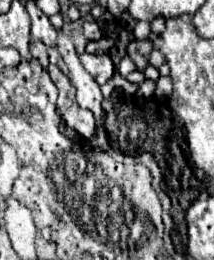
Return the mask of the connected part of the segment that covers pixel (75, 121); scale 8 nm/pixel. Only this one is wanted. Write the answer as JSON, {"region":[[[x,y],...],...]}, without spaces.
{"region":[[[48,66],[48,74],[52,78],[52,82],[56,84],[60,96],[58,96],[58,112],[62,116],[62,120],[66,122],[66,126],[74,128],[80,136],[90,138],[94,134],[94,116],[88,110],[82,110],[76,100],[74,100],[74,86],[70,84],[68,76],[64,76],[60,72],[58,66]]]}

